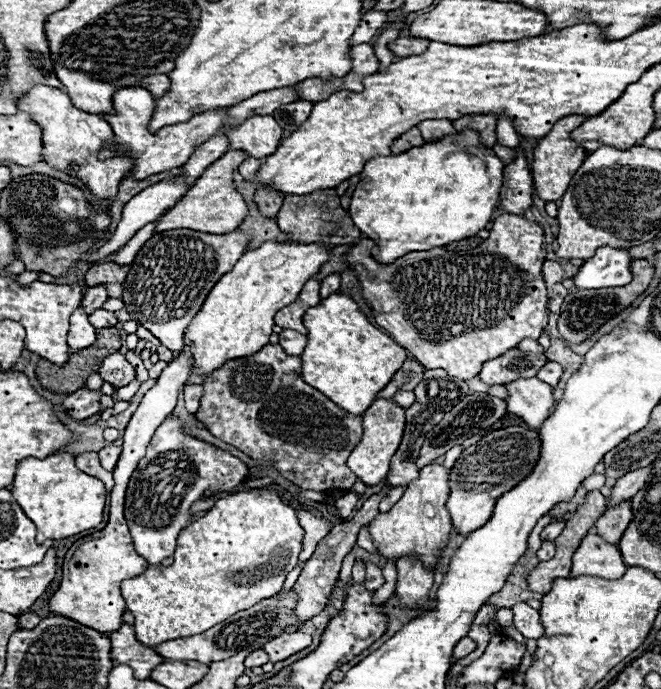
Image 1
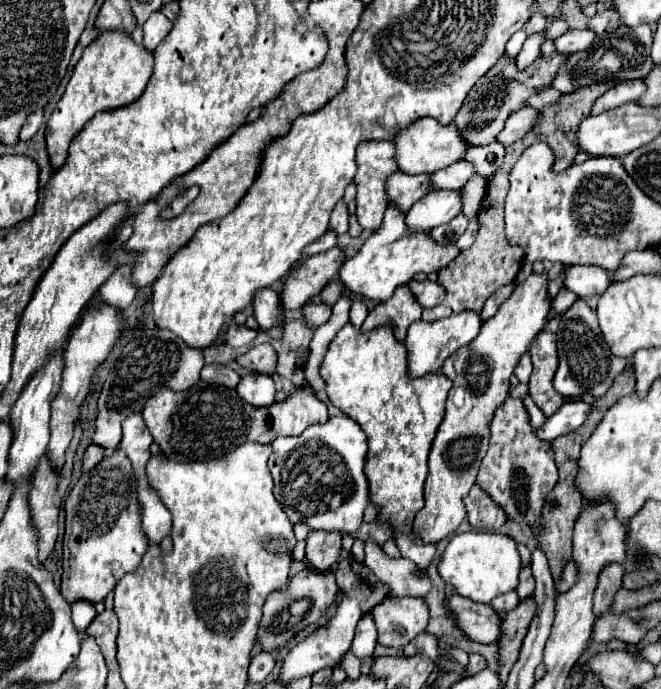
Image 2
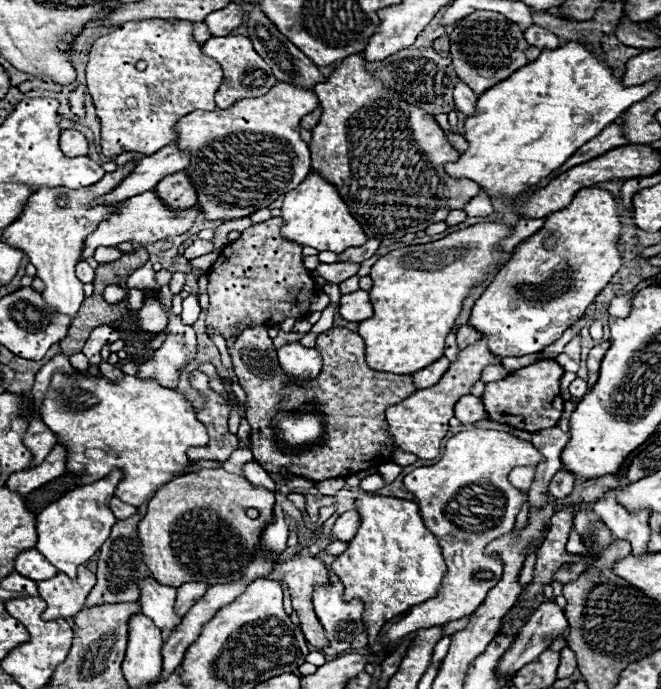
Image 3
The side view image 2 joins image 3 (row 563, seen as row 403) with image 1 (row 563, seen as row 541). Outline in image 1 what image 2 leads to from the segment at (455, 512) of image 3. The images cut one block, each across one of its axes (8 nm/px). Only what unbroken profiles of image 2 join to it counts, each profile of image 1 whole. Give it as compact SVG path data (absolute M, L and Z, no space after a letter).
M428 464L420 470L420 476L408 484L402 498L386 512L378 514L370 524L370 536L374 540L374 546L378 546L378 552L384 558L418 558L426 568L436 570L442 552L446 550L446 544L450 540L450 534L454 530L450 514L446 510L446 500L450 494L448 488L448 476L450 472L442 464Z

